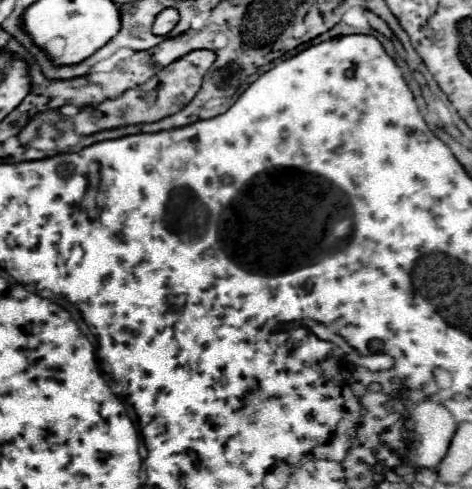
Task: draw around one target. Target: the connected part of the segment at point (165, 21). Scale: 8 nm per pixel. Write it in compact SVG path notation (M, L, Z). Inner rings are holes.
M166 8L164 12L160 12L154 20L154 32L160 34L160 36L168 36L170 30L178 24L180 20L180 14L174 10L174 8Z

